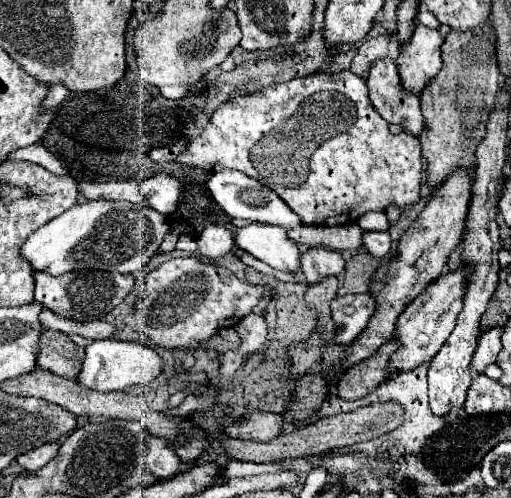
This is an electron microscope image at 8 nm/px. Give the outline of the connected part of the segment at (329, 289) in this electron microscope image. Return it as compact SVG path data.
M326 278L326 282L318 282L316 286L310 286L306 292L306 302L310 302L310 308L316 308L320 312L318 328L332 324L330 322L330 300L336 296L338 290L338 278Z

